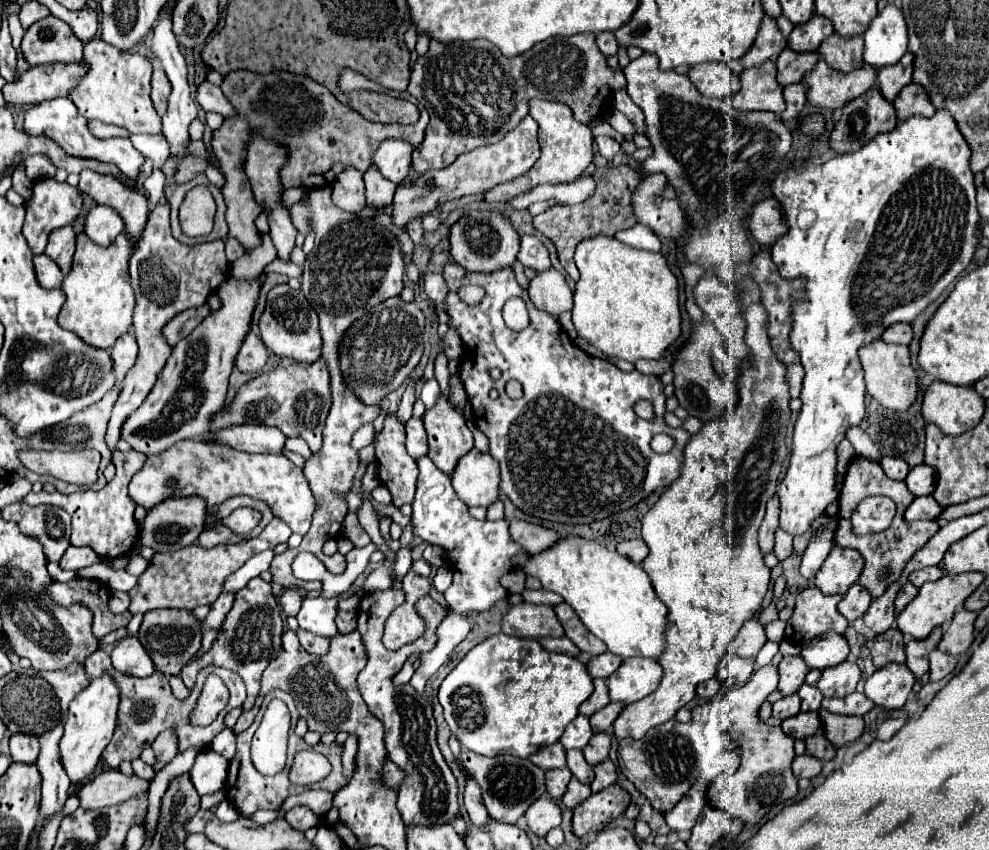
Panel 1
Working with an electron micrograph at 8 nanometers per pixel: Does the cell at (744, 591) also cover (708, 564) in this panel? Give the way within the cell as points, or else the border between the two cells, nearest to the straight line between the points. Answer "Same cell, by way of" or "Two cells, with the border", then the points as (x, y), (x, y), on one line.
Same cell, by way of (742, 594), (735, 581)

